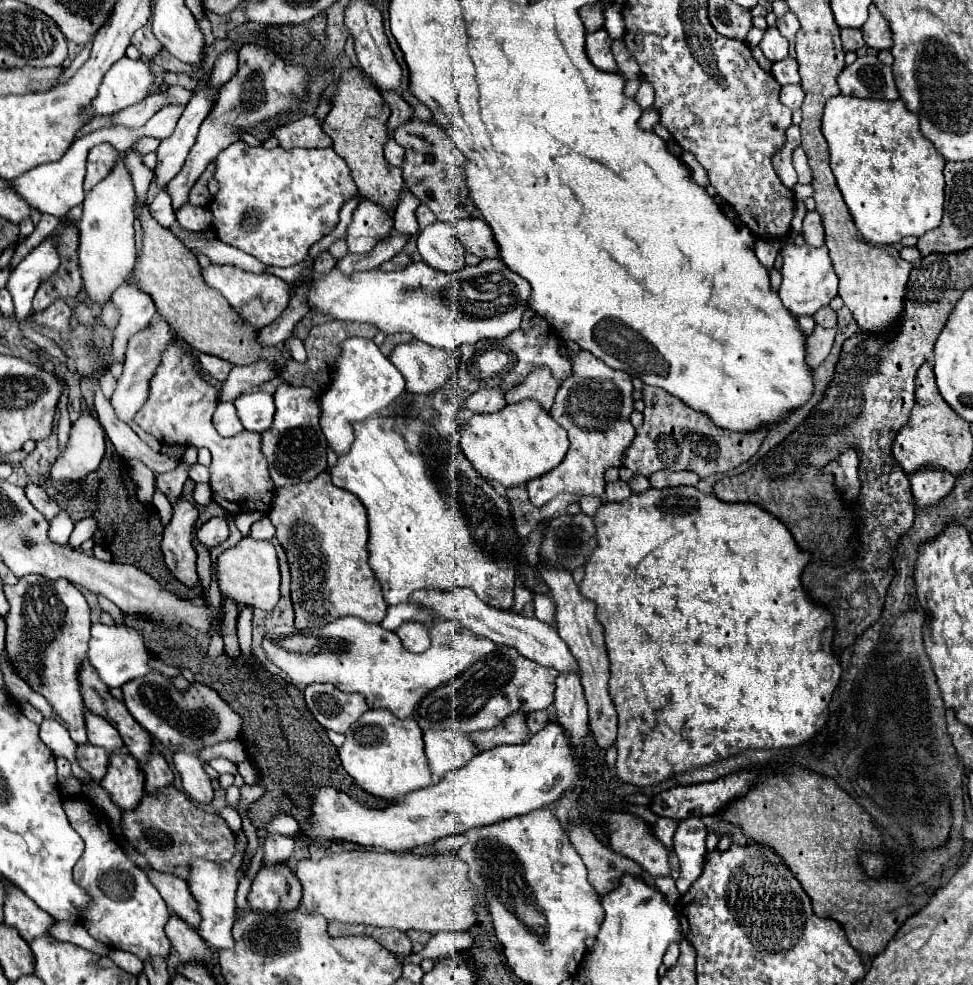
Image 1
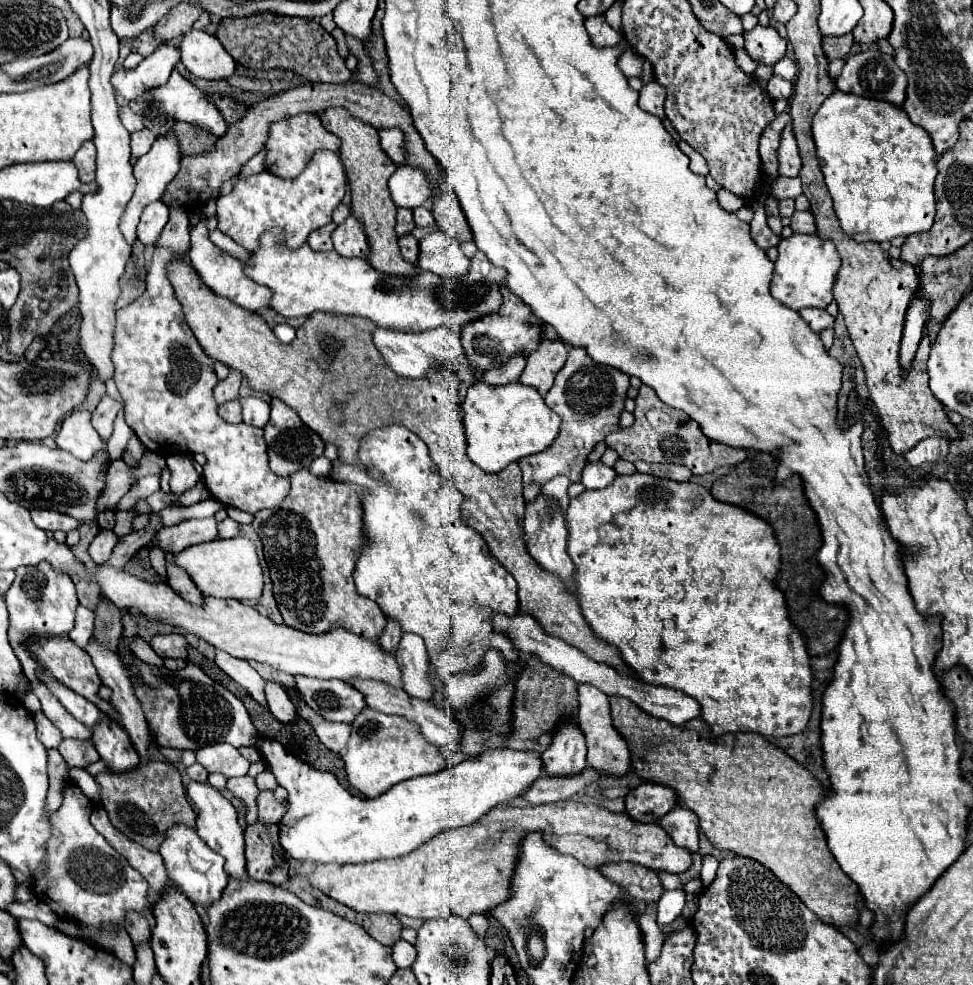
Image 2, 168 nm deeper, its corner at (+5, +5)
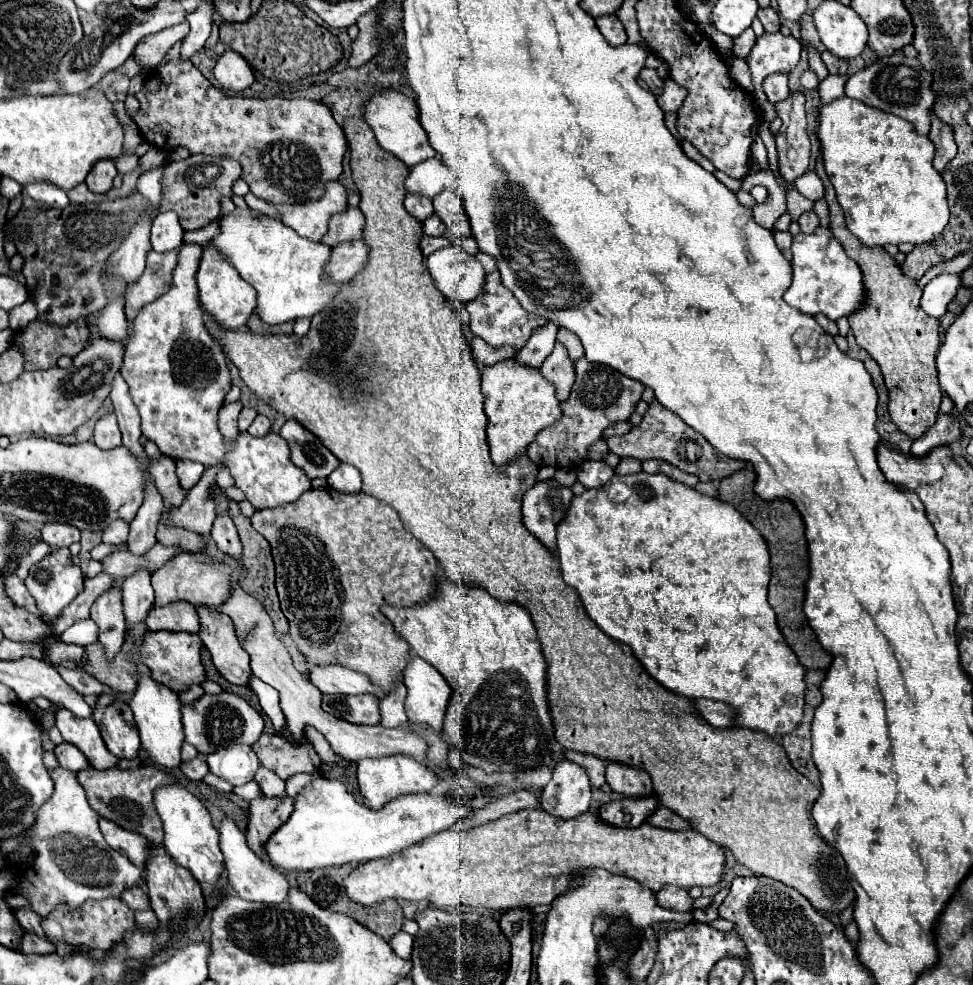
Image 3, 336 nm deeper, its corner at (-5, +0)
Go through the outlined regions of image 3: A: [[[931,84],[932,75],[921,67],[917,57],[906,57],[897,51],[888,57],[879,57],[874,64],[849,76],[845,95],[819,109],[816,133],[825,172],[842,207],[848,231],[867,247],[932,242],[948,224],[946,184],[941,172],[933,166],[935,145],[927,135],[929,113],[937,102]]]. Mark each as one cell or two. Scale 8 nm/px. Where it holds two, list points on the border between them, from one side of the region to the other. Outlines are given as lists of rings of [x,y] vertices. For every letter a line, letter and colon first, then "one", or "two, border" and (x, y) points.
A: two, border (845, 95), (902, 117), (910, 122), (919, 133), (926, 135)

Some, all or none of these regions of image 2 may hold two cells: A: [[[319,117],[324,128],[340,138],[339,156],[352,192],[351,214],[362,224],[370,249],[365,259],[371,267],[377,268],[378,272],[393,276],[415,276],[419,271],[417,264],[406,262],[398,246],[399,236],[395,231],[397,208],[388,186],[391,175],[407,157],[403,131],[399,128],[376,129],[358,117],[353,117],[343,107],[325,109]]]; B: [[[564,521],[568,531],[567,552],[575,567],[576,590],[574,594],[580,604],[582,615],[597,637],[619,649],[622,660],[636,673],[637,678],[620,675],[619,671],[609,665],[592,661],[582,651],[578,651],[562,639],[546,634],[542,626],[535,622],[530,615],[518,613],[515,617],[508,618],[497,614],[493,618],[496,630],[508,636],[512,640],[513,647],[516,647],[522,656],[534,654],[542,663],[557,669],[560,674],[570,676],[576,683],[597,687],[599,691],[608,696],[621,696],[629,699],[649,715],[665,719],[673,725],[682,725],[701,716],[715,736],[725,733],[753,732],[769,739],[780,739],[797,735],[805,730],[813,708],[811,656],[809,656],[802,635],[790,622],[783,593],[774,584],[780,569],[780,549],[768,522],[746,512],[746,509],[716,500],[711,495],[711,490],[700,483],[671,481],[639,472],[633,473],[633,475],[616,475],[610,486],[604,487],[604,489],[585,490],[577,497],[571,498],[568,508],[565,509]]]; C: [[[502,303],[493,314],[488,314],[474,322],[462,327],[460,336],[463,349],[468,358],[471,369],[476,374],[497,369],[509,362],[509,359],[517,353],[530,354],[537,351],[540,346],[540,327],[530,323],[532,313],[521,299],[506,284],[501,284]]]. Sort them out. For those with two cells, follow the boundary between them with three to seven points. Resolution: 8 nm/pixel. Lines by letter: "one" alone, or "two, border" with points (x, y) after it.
A: two, border (377, 129), (381, 150), (396, 166)
B: two, border (637, 678), (650, 684), (678, 688), (689, 694), (699, 705), (701, 715)
C: one

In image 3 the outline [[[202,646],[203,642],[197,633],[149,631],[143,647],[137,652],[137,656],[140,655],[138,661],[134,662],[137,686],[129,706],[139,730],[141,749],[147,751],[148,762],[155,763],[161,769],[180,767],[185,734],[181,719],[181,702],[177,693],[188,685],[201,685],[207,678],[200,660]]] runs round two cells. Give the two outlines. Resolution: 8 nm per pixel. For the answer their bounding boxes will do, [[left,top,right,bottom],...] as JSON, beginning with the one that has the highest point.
[[137,630,207,693],[129,662,185,769]]

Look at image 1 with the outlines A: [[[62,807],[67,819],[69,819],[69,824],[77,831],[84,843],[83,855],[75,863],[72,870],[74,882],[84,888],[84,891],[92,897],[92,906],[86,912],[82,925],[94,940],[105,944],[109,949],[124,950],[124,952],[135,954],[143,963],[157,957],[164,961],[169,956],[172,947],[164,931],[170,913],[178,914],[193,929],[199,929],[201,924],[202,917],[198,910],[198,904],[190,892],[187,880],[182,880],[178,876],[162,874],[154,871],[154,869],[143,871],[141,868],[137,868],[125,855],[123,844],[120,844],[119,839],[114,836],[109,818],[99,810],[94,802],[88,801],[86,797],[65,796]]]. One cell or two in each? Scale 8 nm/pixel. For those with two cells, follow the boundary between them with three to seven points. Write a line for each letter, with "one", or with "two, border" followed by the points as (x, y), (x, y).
A: two, border (146, 871), (148, 879), (160, 893), (160, 897), (170, 912)

